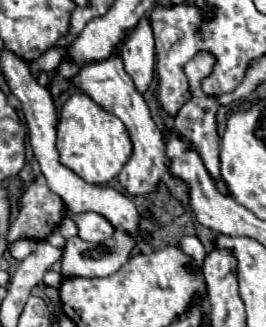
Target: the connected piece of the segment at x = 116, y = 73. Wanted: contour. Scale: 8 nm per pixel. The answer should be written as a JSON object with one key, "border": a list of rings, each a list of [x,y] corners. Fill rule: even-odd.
{"border":[[[117,47],[107,59],[85,63],[77,71],[77,75],[71,77],[71,83],[75,87],[79,87],[83,93],[87,93],[105,111],[111,111],[113,115],[117,115],[123,121],[123,125],[127,127],[127,131],[129,131],[129,137],[133,141],[133,155],[119,173],[119,183],[123,185],[123,189],[133,197],[153,193],[161,183],[161,175],[165,173],[163,137],[161,137],[161,129],[155,125],[155,121],[153,121],[153,117],[149,113],[149,107],[147,107],[145,99],[135,89],[133,79],[125,73],[123,61],[121,61],[121,57],[117,53]]]}

